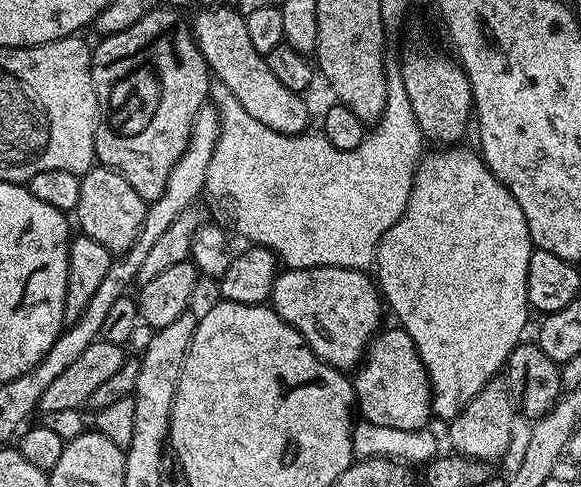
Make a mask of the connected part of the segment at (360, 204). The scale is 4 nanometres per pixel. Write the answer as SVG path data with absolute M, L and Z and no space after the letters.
M387 57L384 62L386 68L386 107L382 115L378 117L376 125L367 133L366 139L360 144L360 148L341 150L329 142L326 135L321 132L303 132L300 134L281 134L266 125L260 124L253 116L240 105L240 100L228 92L228 87L223 82L214 80L210 83L209 101L215 110L218 111L220 120L220 136L216 140L216 152L212 152L212 161L208 164L208 176L206 177L205 197L211 198L218 205L218 210L230 221L229 229L247 238L247 243L255 246L263 246L265 250L274 253L275 259L287 270L299 270L300 268L316 268L317 266L335 266L336 268L352 268L353 270L369 271L374 266L374 257L378 251L380 240L392 224L401 220L402 214L406 211L408 196L414 187L414 174L418 170L418 164L423 157L424 139L420 128L416 124L416 116L412 112L412 104L408 104L408 91L404 88L404 76L402 75L402 64L397 57Z

